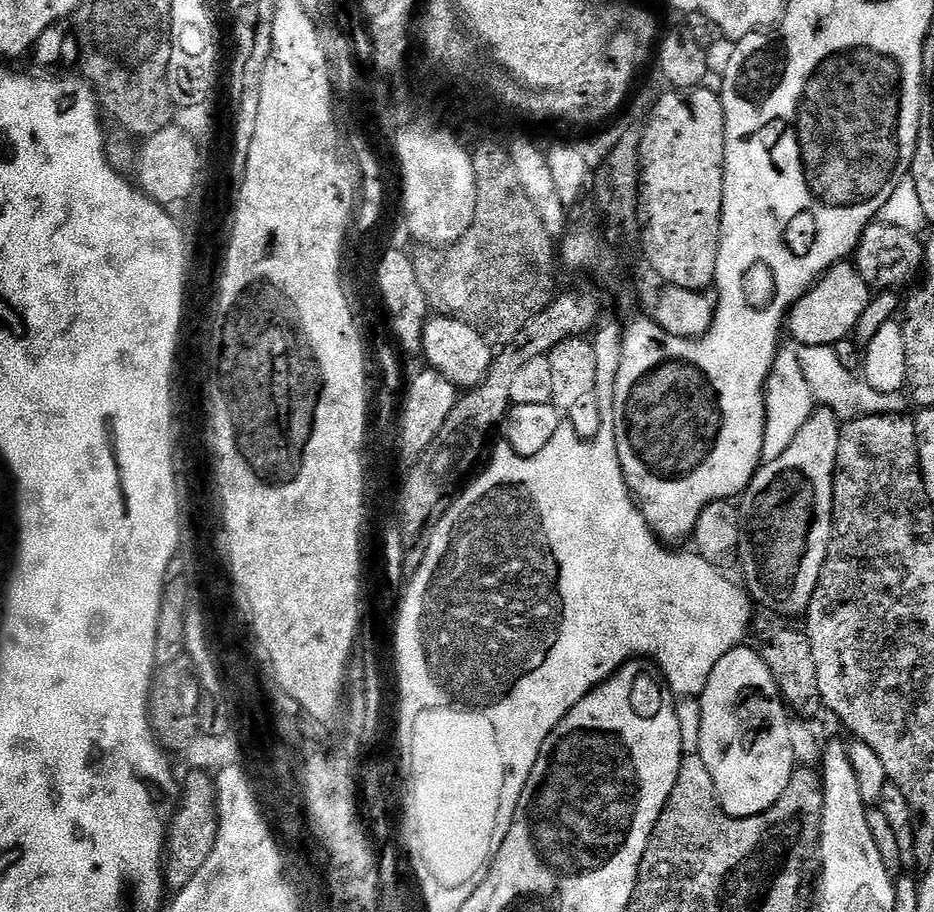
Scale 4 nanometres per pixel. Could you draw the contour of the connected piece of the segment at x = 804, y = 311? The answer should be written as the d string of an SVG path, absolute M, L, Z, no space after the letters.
M855 263L835 264L788 311L787 335L792 335L800 346L836 346L841 341L847 341L873 295L873 289L868 287L862 274L858 274Z

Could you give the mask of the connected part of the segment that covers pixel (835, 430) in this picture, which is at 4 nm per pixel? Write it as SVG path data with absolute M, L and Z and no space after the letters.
M816 406L782 456L761 463L747 490L739 497L738 568L744 571L743 587L761 609L779 612L789 618L803 617L810 606L810 598L814 598L814 590L818 586L818 578L822 574L822 566L832 541L832 479L841 427L842 421L834 414L834 410Z

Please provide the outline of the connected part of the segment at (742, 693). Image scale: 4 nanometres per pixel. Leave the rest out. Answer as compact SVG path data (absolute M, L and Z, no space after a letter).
M748 647L730 650L730 654L719 660L718 666L714 666L714 674L710 674L710 682L706 682L706 690L698 697L702 710L698 754L702 762L706 762L706 770L710 770L710 778L714 778L721 808L726 814L738 818L757 816L770 810L770 806L782 798L782 790L786 790L798 764L790 742L790 712L780 694L780 687L759 651Z

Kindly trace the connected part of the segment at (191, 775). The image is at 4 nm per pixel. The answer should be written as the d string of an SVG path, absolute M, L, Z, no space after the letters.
M189 769L184 782L180 808L173 811L169 821L168 835L165 837L164 870L165 885L174 892L189 884L198 874L214 848L218 820L213 812L215 787L209 771Z

